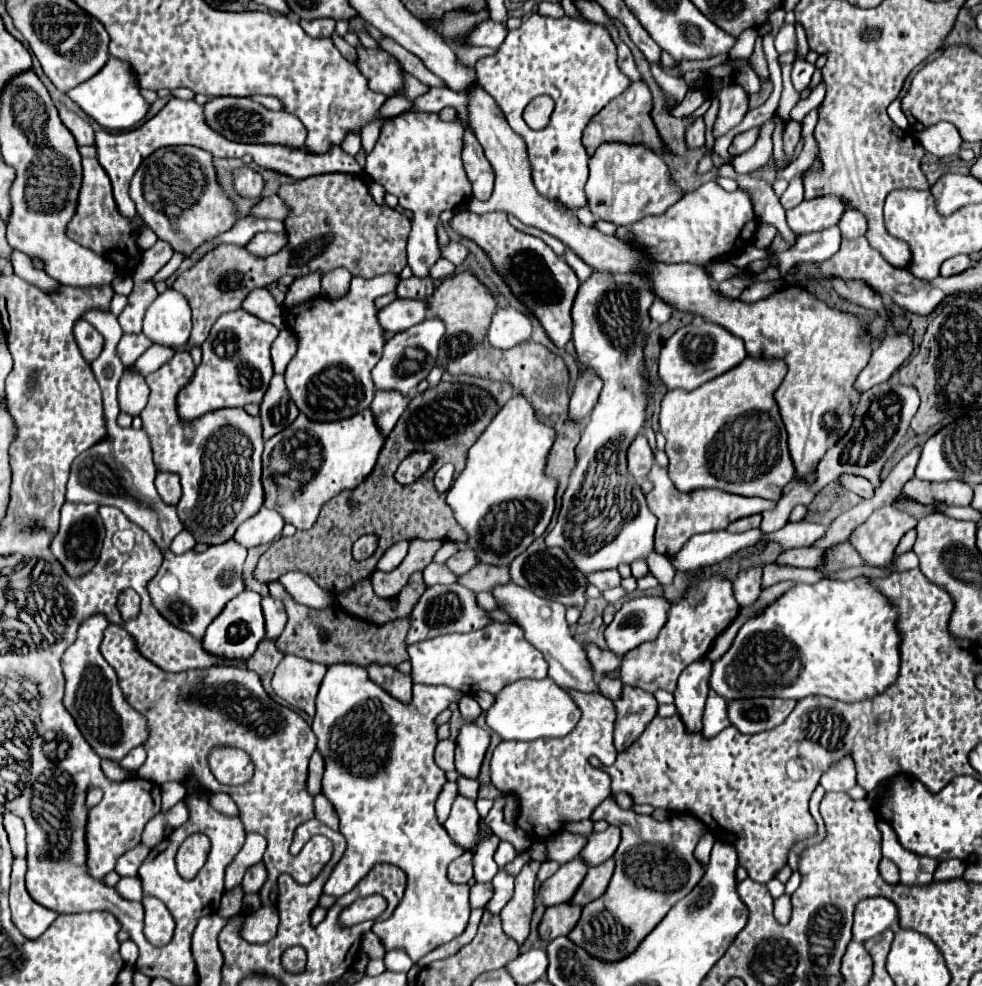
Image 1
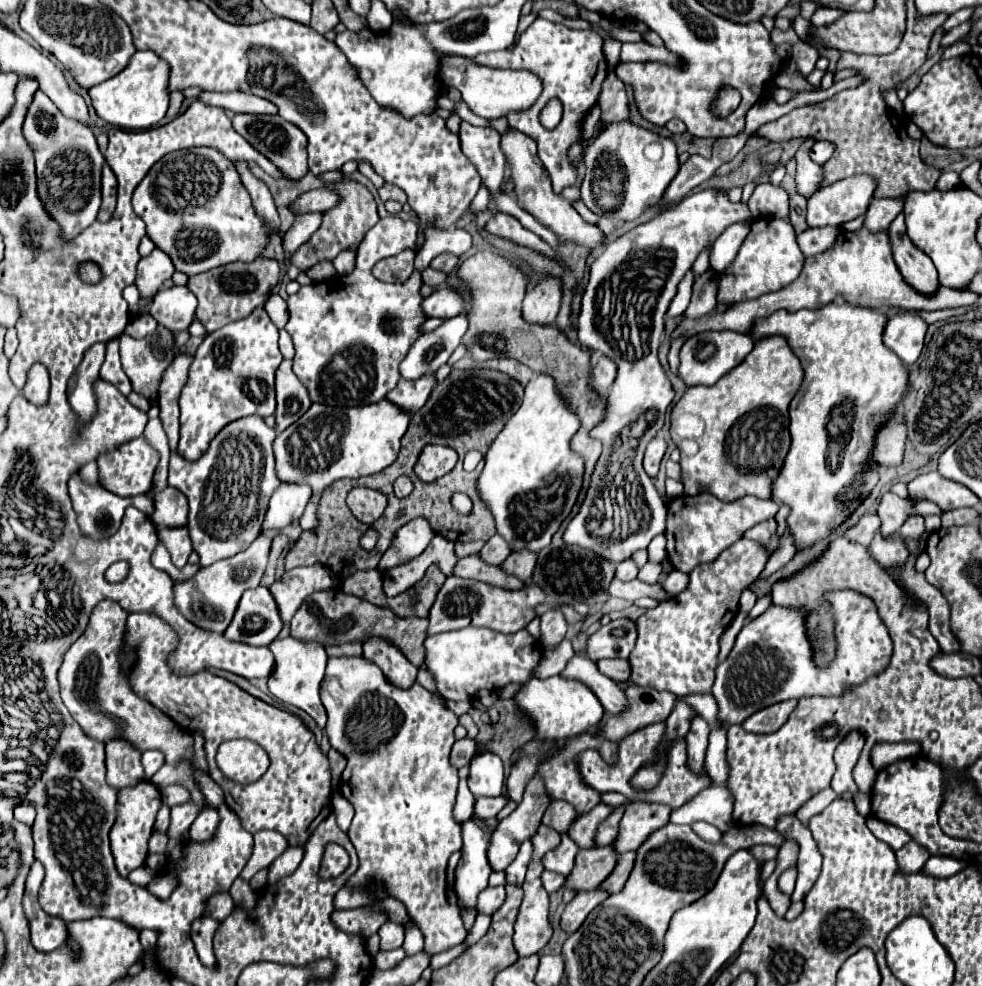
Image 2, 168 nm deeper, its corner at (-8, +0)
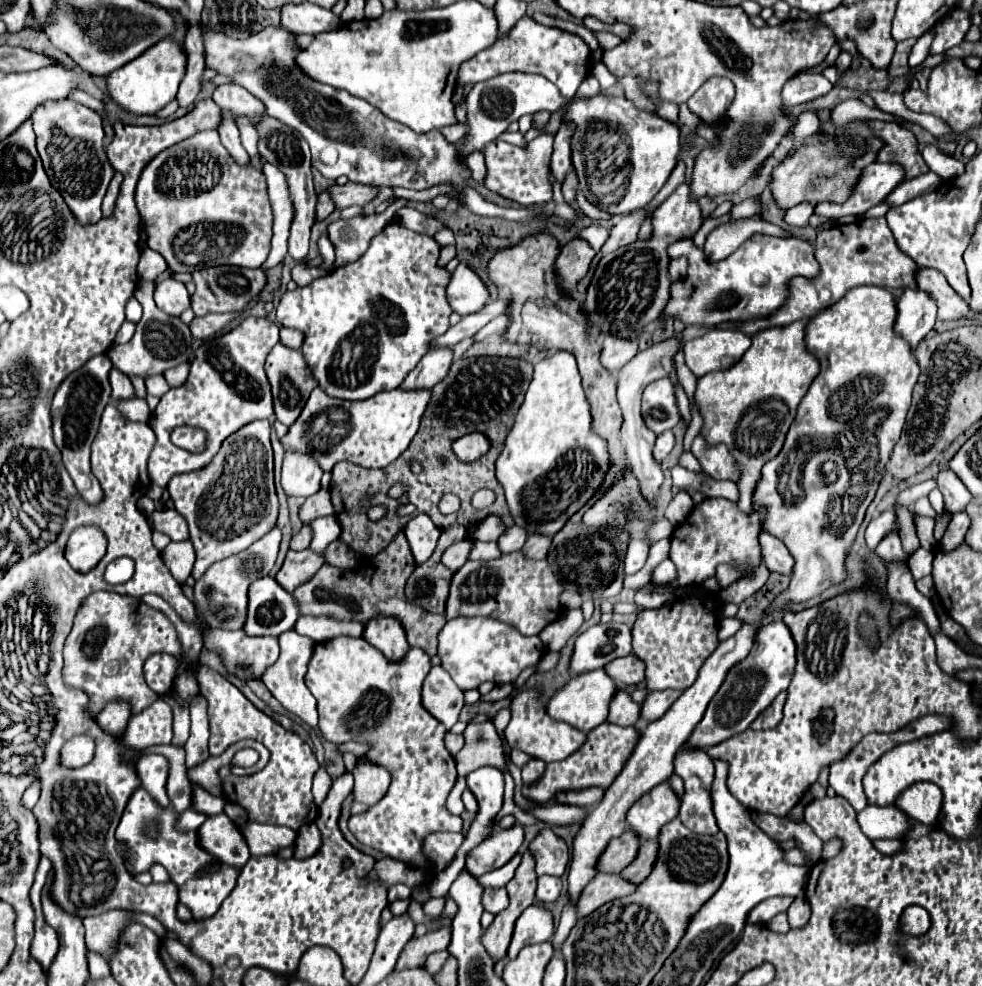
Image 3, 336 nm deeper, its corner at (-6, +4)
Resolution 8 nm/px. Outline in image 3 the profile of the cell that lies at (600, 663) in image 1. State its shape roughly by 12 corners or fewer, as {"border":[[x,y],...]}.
{"border":[[625,655],[605,665],[621,685],[645,681],[645,663]]}

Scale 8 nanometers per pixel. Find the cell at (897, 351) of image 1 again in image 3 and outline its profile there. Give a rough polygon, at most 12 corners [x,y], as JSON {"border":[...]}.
{"border":[[907,287],[895,331],[915,349],[933,329],[937,303]]}

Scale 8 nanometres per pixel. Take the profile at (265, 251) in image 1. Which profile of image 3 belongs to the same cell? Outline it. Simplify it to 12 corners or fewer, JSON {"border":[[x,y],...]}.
{"border":[[325,191],[317,201],[317,221],[335,211],[331,193]]}

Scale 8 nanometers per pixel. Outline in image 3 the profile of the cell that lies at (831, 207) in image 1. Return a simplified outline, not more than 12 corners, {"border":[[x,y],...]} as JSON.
{"border":[[897,163],[863,169],[853,197],[819,203],[817,215],[841,219],[863,215],[883,203],[905,179]]}

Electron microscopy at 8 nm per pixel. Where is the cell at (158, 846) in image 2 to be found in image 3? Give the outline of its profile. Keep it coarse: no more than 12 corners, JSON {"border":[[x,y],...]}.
{"border":[[185,811],[179,815],[179,827],[199,829],[207,821],[203,813]]}

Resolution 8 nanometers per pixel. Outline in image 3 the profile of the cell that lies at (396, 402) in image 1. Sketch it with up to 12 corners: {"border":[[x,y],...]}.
{"border":[[453,347],[427,351],[401,389],[435,387],[453,363]]}

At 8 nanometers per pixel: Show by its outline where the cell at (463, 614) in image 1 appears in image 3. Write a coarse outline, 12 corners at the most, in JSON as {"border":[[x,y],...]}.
{"border":[[521,551],[467,561],[445,617],[539,635],[561,617],[549,563]]}

